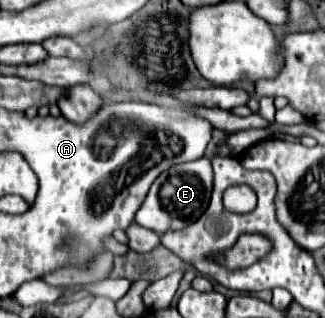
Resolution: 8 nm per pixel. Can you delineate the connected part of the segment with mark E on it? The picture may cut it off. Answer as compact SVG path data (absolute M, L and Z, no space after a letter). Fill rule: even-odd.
M206 156L194 162L184 162L168 168L154 180L142 208L136 212L136 224L154 230L156 234L186 228L188 224L198 220L198 216L208 208L212 184L214 184L212 166L210 166L210 158Z

